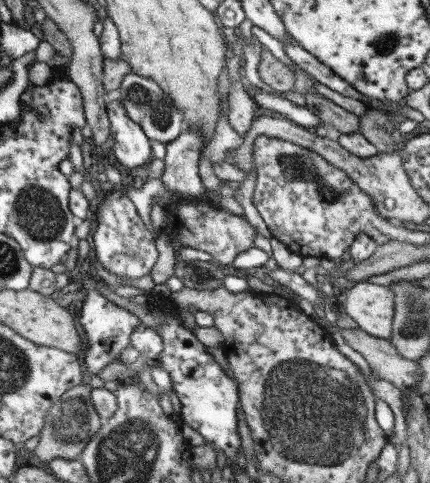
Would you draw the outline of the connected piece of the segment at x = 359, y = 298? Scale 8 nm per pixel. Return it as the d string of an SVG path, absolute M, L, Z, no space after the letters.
M357 282L343 291L343 312L368 335L389 339L394 313L394 292L389 287Z

